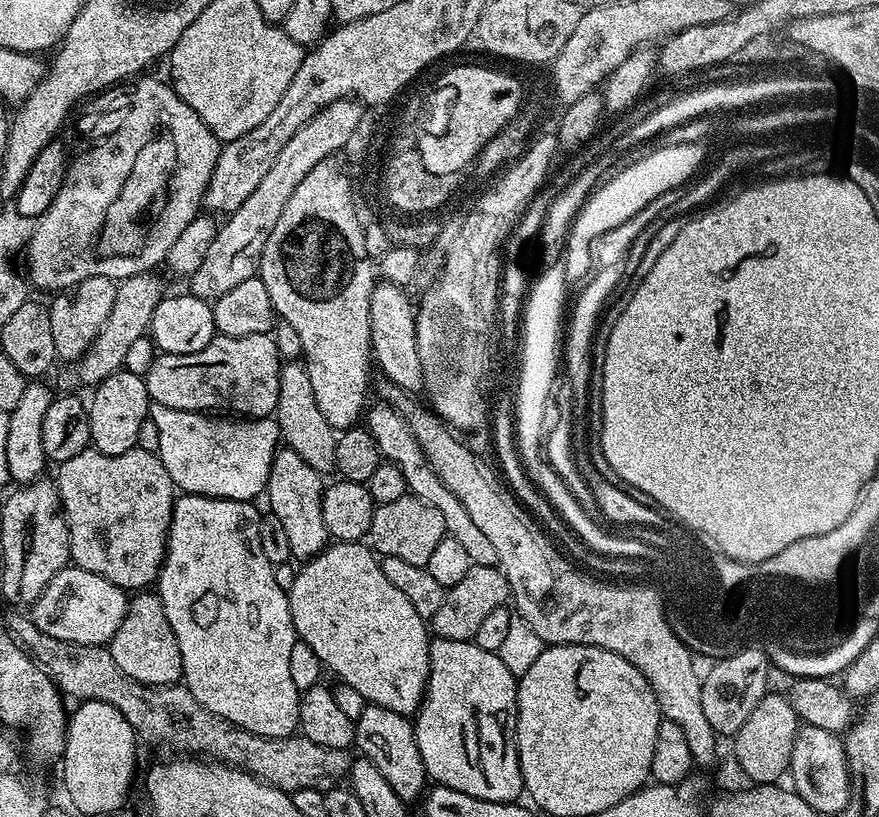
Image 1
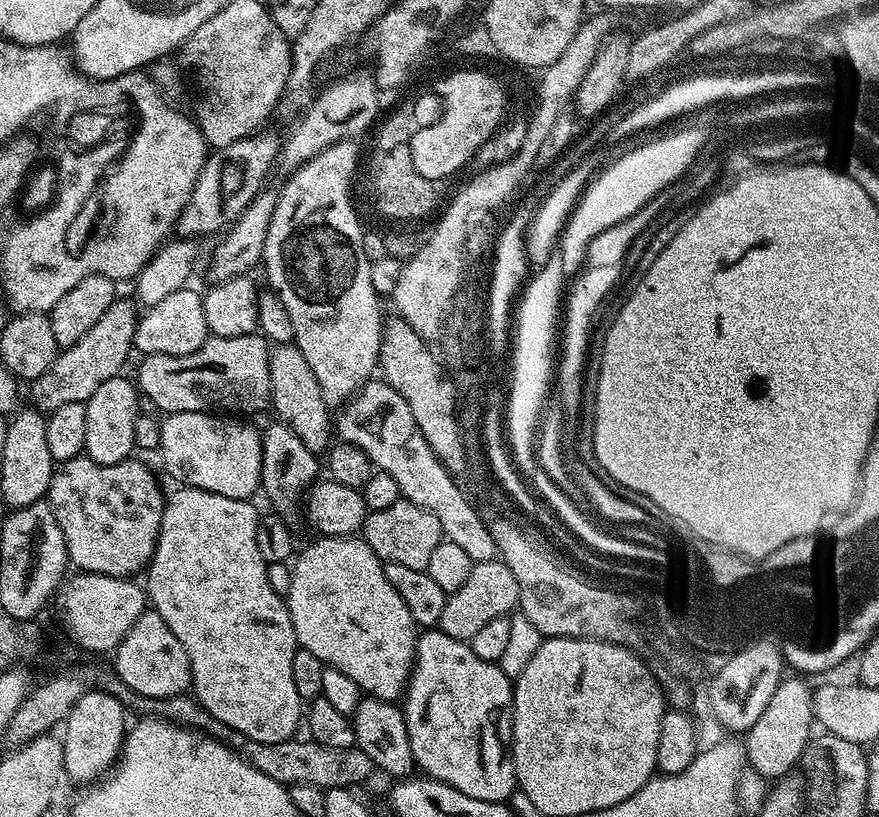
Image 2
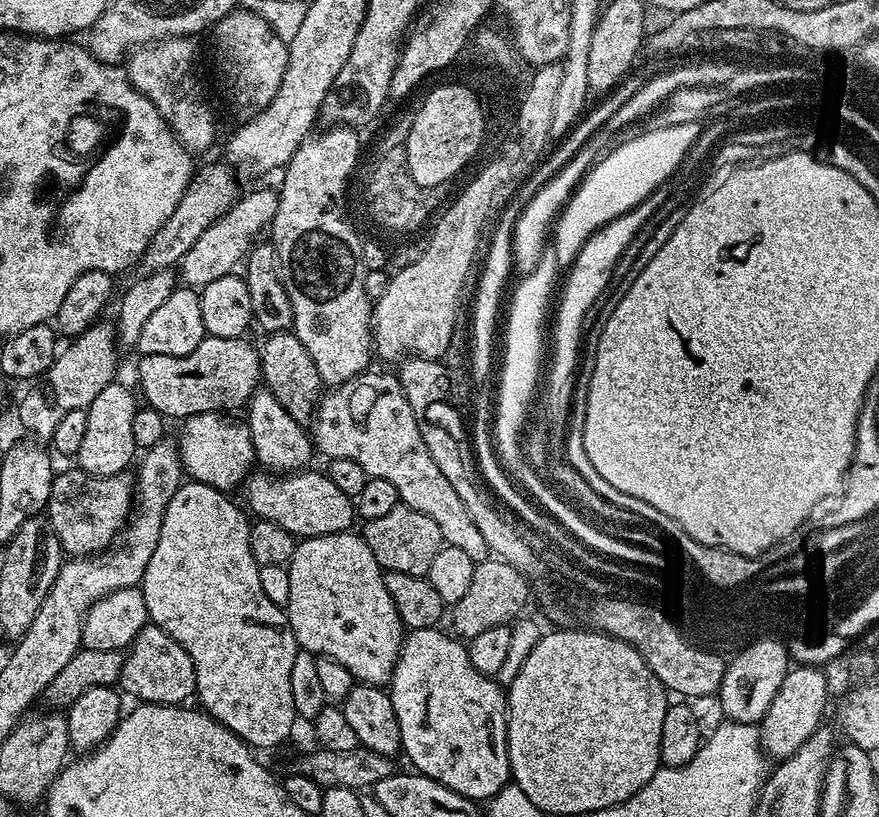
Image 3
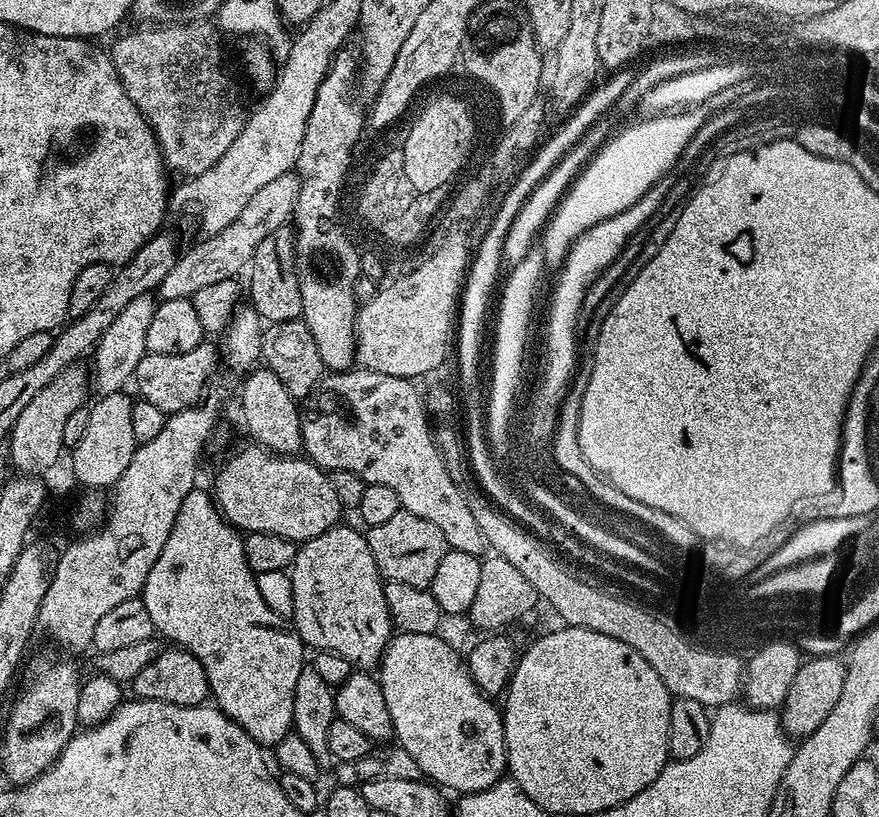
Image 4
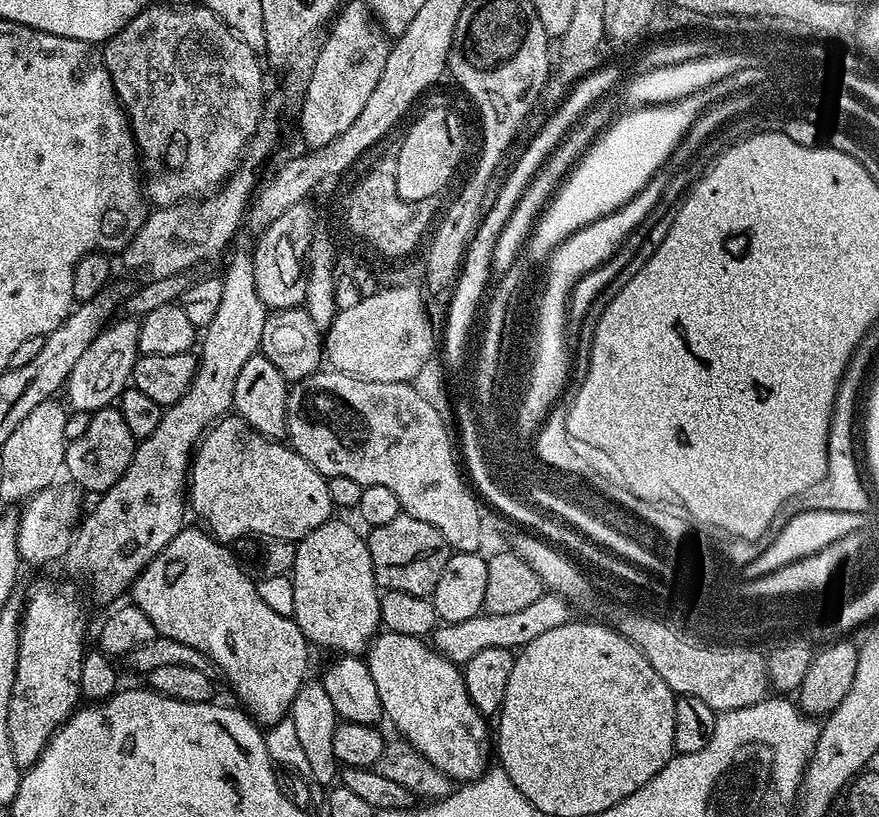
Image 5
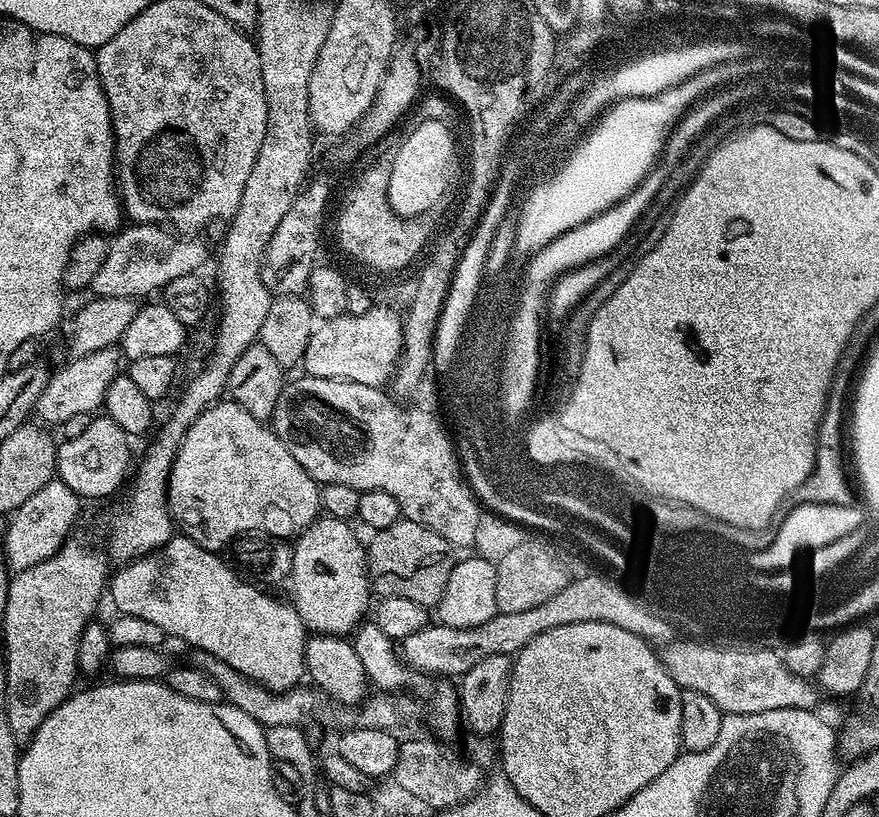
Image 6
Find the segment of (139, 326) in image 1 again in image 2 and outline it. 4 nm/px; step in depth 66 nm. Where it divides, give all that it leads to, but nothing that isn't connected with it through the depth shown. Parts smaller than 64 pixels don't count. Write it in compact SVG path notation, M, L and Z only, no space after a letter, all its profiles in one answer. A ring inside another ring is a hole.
M116 299L106 314L102 314L102 318L98 318L98 322L94 322L94 326L90 326L82 338L78 338L78 342L57 354L54 366L50 366L50 370L46 370L46 374L42 374L42 378L31 385L32 396L36 399L33 400L35 407L49 413L70 402L84 404L90 394L102 386L102 382L110 382L110 378L125 371L124 363L128 355L134 352L138 319L137 305L129 300Z

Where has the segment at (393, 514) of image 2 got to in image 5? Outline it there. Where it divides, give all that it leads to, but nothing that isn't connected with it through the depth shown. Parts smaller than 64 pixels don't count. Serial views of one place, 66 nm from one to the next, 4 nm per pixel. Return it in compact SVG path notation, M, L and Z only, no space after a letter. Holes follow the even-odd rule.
M401 514L394 518L394 522L371 529L366 539L376 583L381 589L431 597L434 586L438 586L442 569L446 567L450 549L446 538L442 538L442 534L438 534L430 522L418 522L418 518Z

